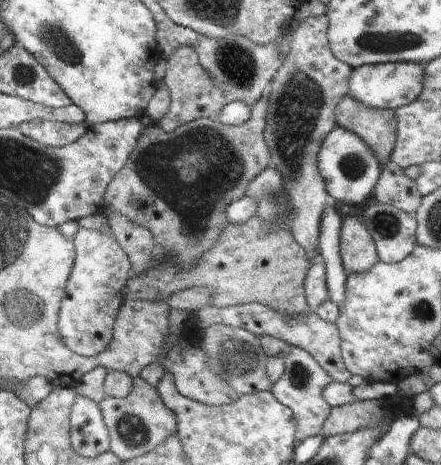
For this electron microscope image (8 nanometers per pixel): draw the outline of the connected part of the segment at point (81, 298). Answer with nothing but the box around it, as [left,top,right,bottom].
[59,228,133,356]

